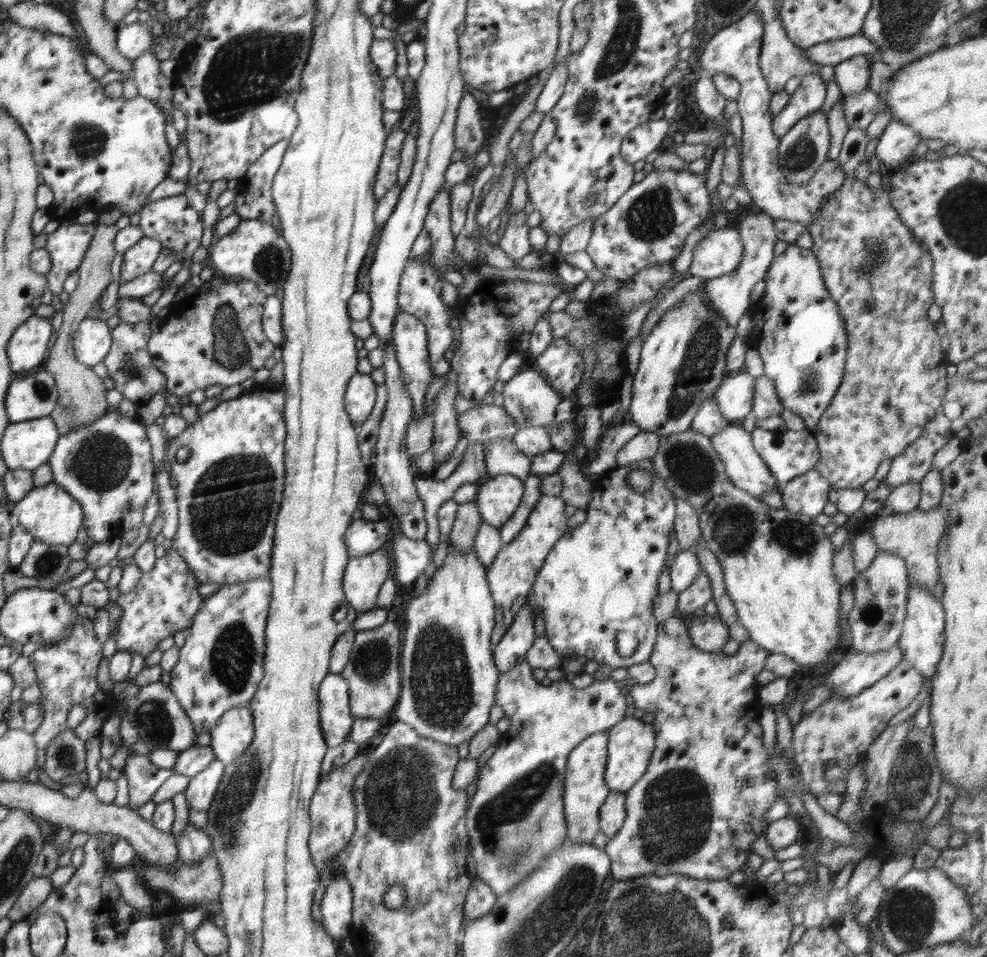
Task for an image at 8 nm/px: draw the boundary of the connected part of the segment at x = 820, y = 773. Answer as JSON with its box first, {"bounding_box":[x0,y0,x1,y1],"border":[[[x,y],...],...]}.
{"bounding_box":[792,665,923,796],"border":[[[902,665],[899,668],[894,668],[892,672],[882,677],[880,681],[874,682],[872,686],[862,690],[857,696],[852,698],[839,698],[839,696],[831,696],[825,703],[822,703],[815,711],[810,713],[803,713],[802,719],[796,727],[792,728],[792,746],[794,749],[794,759],[799,769],[799,774],[804,781],[804,784],[813,791],[813,795],[818,796],[825,792],[833,792],[834,794],[843,794],[846,788],[846,781],[844,775],[843,779],[836,781],[826,781],[824,779],[824,771],[832,766],[838,766],[846,771],[854,768],[862,759],[862,754],[870,747],[880,736],[880,733],[888,727],[888,722],[898,712],[904,710],[918,693],[923,685],[923,676],[915,668]]]}

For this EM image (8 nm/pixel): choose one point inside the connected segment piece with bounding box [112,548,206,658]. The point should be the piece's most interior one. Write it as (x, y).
(164, 602)

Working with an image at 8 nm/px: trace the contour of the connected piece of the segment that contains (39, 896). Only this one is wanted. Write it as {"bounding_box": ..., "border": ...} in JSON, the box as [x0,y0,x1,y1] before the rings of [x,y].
{"bounding_box":[8,877,53,924],"border":[[[33,877],[33,880],[25,886],[18,901],[11,909],[8,918],[15,924],[30,917],[32,911],[35,911],[46,897],[53,891],[50,877]]]}

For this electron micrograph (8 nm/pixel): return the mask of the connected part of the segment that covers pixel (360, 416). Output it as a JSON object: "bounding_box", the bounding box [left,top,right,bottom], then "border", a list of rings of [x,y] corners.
{"bounding_box":[344,372,376,428],"border":[[[357,372],[350,378],[344,397],[344,406],[352,424],[357,428],[368,418],[375,405],[376,383],[369,374]]]}

